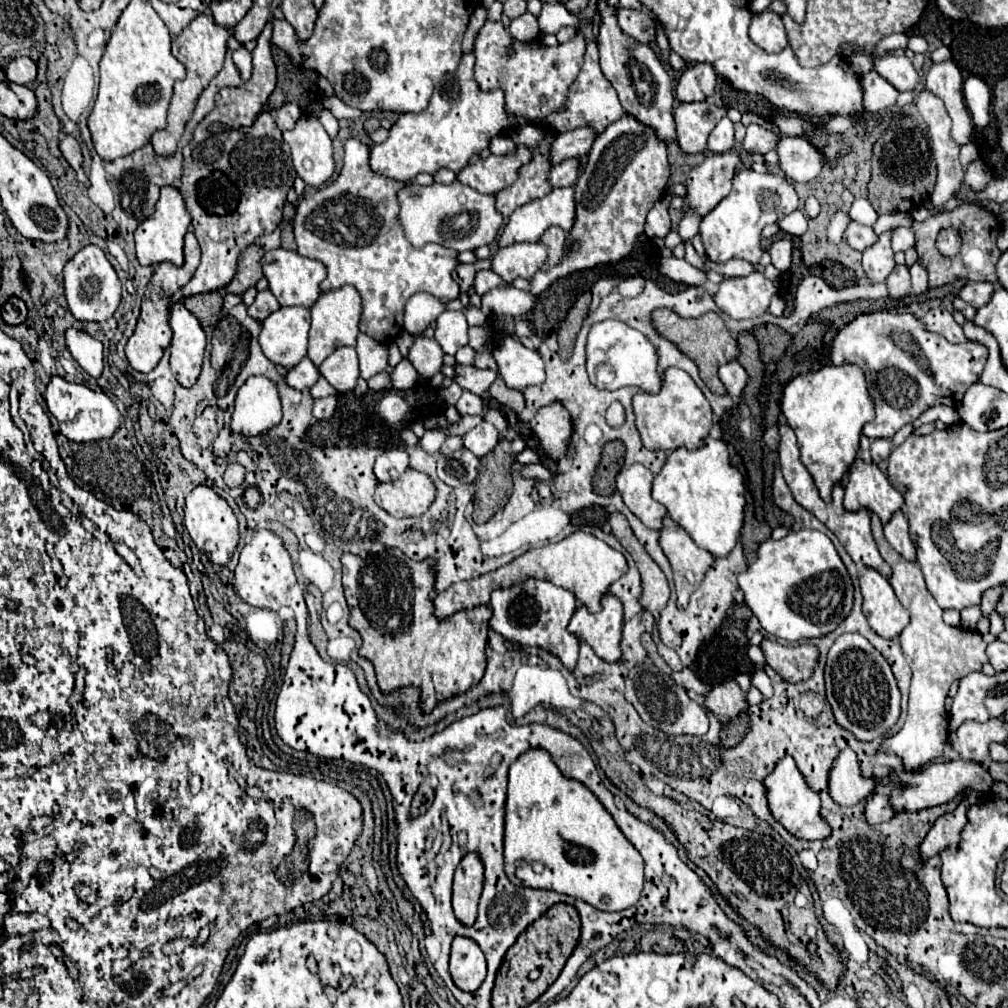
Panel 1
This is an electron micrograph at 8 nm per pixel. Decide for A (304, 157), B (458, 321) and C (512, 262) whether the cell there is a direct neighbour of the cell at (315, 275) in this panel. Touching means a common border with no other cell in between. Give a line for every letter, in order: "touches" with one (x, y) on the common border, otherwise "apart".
A: apart
B: apart
C: apart

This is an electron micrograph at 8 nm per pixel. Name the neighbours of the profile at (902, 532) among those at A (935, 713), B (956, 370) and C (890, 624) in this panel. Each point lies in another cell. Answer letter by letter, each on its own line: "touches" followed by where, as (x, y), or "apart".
A: touches (894, 548)
B: apart
C: apart

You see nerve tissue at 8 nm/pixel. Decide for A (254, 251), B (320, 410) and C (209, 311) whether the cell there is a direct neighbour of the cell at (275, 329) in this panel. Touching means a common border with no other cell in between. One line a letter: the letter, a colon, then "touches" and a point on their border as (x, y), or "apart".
A: apart
B: apart
C: apart

